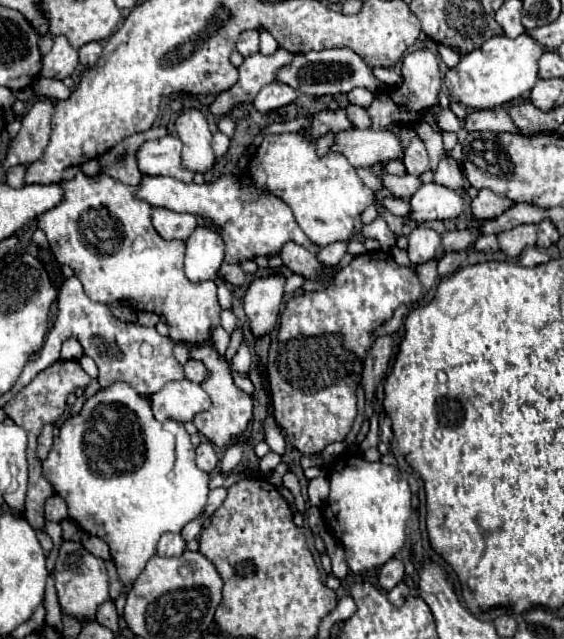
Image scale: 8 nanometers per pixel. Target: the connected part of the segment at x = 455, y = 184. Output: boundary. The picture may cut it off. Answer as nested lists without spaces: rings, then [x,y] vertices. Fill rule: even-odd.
[[[441,158],[439,168],[435,172],[435,182],[451,190],[461,190],[465,184],[465,172],[463,172],[461,162],[451,160],[451,158]]]

